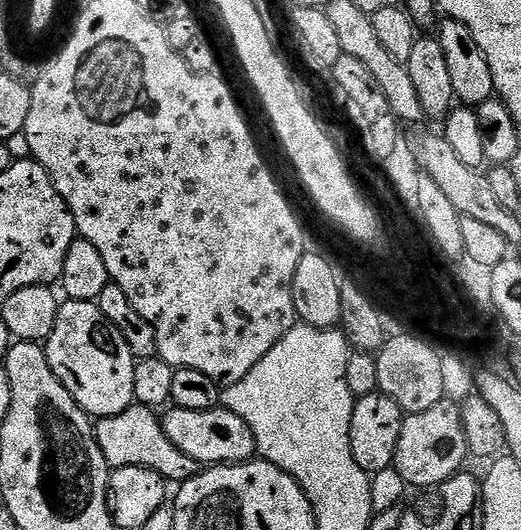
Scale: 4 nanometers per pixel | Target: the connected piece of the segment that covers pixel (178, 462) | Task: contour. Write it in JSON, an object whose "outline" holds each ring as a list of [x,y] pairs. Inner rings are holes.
{"outline":[[[133,404],[126,412],[113,418],[101,418],[95,423],[98,448],[102,448],[104,459],[109,467],[126,468],[141,466],[158,472],[165,483],[179,484],[187,482],[198,472],[198,463],[186,452],[174,448],[170,436],[166,436],[161,415],[151,406]]]}

